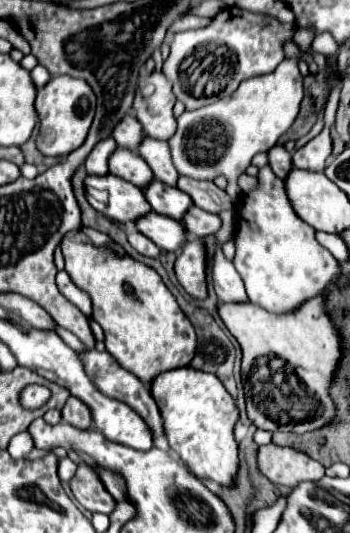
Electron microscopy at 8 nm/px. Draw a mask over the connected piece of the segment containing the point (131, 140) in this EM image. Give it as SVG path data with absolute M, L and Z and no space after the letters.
M126 116L122 118L122 122L114 128L114 140L118 142L120 148L128 148L128 150L138 150L142 140L144 140L144 128L142 124L138 124L138 120L134 116Z

